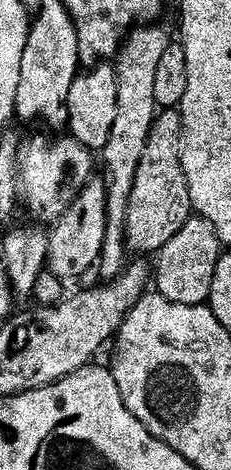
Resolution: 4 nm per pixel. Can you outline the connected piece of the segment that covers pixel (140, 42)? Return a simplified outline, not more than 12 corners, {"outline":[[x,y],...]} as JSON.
{"outline":[[138,26],[115,57],[119,114],[105,156],[105,278],[127,267],[125,223],[171,36]]}

